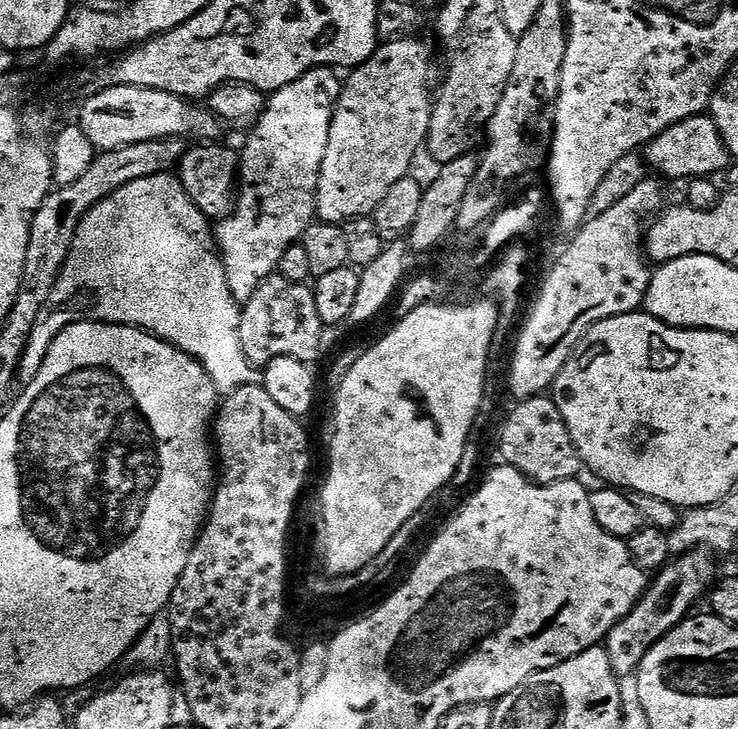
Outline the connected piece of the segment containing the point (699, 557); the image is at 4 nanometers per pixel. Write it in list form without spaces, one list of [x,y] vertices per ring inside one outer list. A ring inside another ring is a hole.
[[[695,550],[675,557],[655,573],[654,579],[644,591],[644,596],[636,603],[634,610],[622,618],[607,634],[606,647],[610,666],[617,677],[634,675],[640,671],[640,663],[653,644],[660,641],[671,628],[676,628],[693,611],[692,608],[713,587],[712,574],[716,570],[713,556],[706,550]]]

